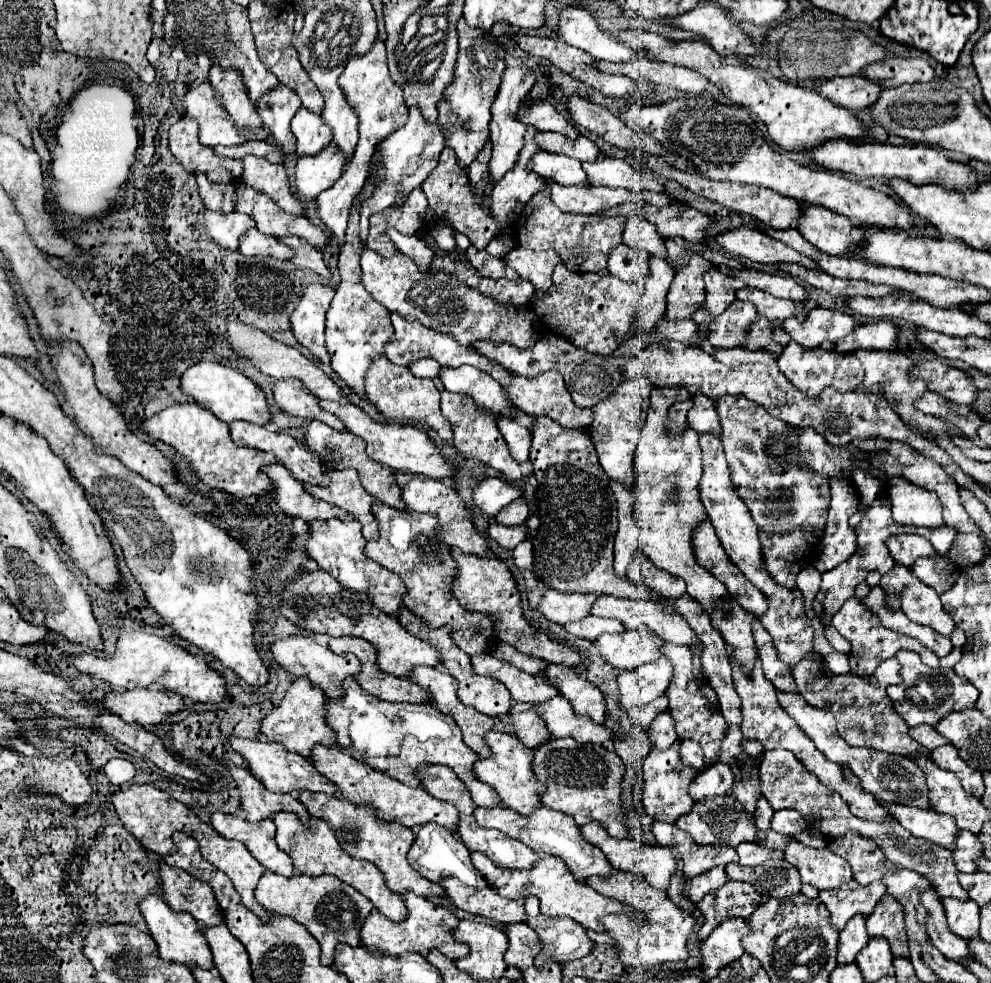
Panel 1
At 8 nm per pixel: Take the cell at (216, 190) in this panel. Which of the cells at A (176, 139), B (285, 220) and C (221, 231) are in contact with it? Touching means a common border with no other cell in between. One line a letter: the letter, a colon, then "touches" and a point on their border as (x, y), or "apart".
A: touches (215, 181)
B: touches (236, 196)
C: touches (220, 211)

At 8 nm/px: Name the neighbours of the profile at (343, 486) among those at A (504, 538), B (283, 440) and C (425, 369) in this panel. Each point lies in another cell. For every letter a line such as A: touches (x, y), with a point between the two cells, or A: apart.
A: apart
B: touches (318, 485)
C: apart

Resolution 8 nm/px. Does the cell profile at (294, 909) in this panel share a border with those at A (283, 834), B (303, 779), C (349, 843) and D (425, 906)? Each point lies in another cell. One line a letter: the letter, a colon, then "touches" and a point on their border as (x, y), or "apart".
A: touches (341, 881)
B: apart
C: apart
D: touches (363, 926)

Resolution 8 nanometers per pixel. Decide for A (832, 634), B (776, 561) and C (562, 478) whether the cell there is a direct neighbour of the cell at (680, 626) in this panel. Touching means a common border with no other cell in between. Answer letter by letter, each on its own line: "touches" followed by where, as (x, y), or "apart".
A: apart
B: apart
C: touches (624, 598)

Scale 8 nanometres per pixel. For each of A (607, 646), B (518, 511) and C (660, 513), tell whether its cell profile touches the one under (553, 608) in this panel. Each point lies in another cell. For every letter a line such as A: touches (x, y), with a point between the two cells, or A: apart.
A: apart
B: apart
C: apart

